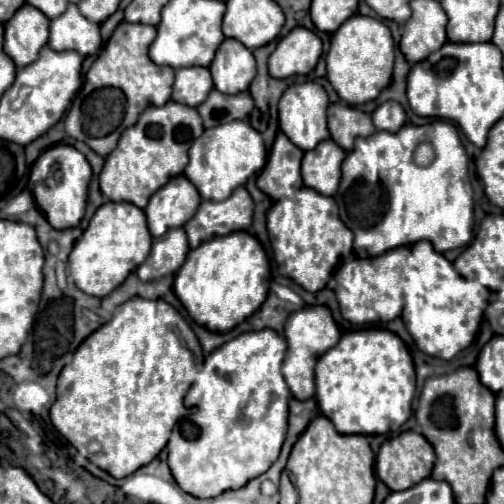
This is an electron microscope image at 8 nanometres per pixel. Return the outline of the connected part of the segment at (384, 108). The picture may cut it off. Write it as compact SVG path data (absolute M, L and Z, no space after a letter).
M385 101L373 111L373 123L379 131L399 131L405 125L405 111L397 101Z

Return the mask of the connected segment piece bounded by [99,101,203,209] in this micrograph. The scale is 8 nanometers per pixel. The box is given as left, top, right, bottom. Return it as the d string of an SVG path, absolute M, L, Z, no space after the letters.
M167 101L163 107L149 107L141 119L123 131L119 145L105 159L101 171L101 191L111 201L127 201L145 209L151 195L161 189L169 179L183 175L185 163L189 161L187 151L203 133L203 123L193 107Z

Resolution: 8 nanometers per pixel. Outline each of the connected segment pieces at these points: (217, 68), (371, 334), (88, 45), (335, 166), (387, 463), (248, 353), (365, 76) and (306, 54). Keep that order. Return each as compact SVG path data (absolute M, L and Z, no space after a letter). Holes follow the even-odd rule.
M225 39L217 49L209 71L217 91L225 95L237 95L247 91L255 77L255 57L237 39Z
M361 329L341 337L337 347L329 349L315 367L315 401L321 413L343 435L383 435L395 433L412 415L415 395L415 367L405 343L387 329Z
M69 5L63 15L51 21L49 47L55 51L77 51L79 55L95 55L101 47L99 25L85 19L77 5Z
M333 139L321 141L313 151L305 151L301 163L303 185L321 195L335 195L341 181L341 163L345 151Z
M403 431L401 435L387 439L379 453L377 453L377 461L375 461L375 471L377 477L391 489L391 491L403 491L413 487L415 483L423 481L425 477L431 475L431 469L435 465L435 451L431 447L431 443L417 431ZM429 463L431 467L429 467Z
M263 329L235 337L205 359L203 369L185 397L185 405L195 407L195 413L177 423L167 443L169 469L185 493L199 499L217 497L223 491L243 487L251 479L263 475L277 461L287 433L287 403L291 397L289 387L281 375L283 357L285 339L273 329Z
M353 15L331 35L331 49L325 55L326 77L343 101L361 105L373 101L389 85L393 59L395 47L387 25L373 17Z
M303 27L287 33L269 57L269 75L273 79L287 79L293 75L307 75L315 69L321 57L319 37Z

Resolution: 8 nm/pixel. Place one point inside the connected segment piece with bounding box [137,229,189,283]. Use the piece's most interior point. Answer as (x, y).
(167, 255)

